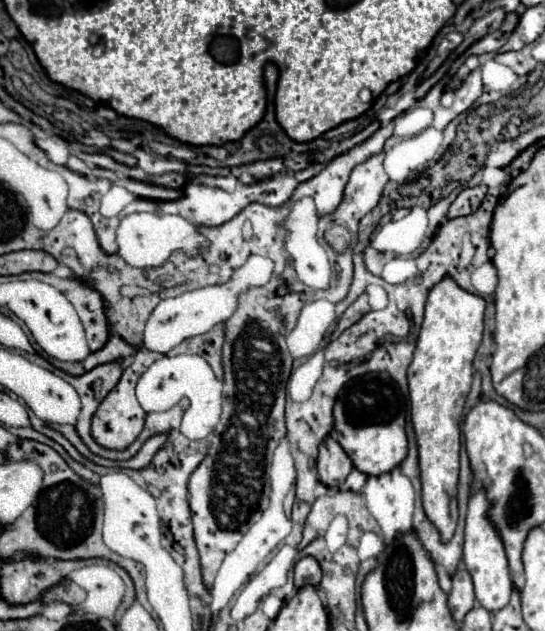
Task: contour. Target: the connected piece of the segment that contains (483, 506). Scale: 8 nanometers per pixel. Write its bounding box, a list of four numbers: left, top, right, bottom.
[464,489,512,611]

